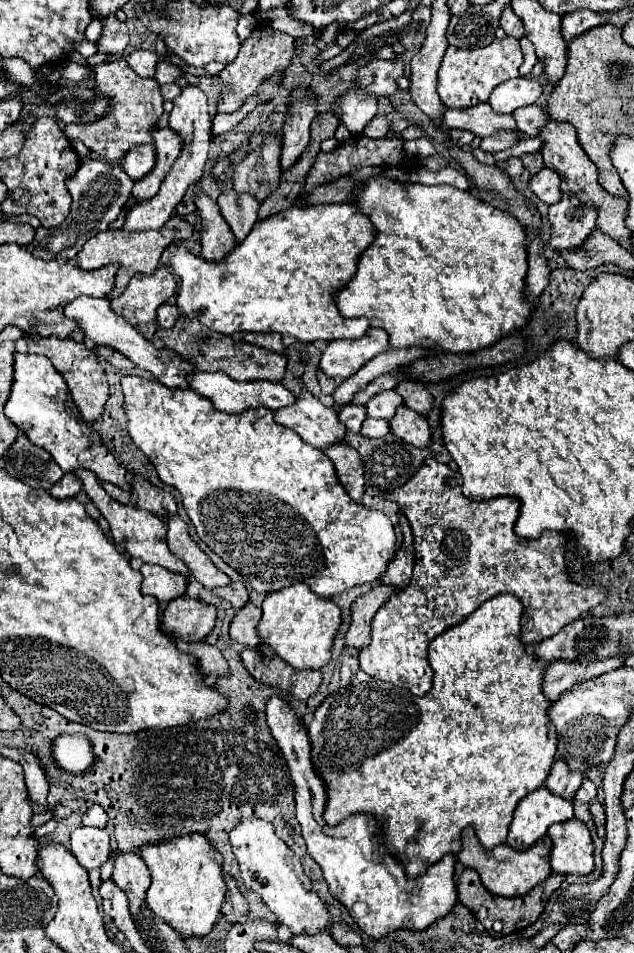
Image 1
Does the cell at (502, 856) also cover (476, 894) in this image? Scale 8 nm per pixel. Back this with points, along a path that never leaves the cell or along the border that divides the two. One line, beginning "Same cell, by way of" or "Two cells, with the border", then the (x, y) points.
Two cells, with the border (466, 868), (472, 868), (479, 873), (483, 886), (491, 894), (504, 897), (524, 896), (554, 873)

